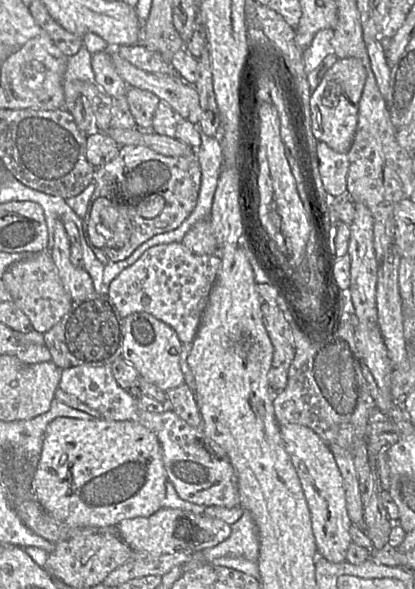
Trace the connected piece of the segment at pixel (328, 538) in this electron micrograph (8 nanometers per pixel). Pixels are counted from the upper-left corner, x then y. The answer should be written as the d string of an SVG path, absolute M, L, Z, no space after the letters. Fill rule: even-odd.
M280 424L281 440L299 477L311 515L318 556L331 563L346 561L351 543L344 481L328 444L310 428L299 424Z

